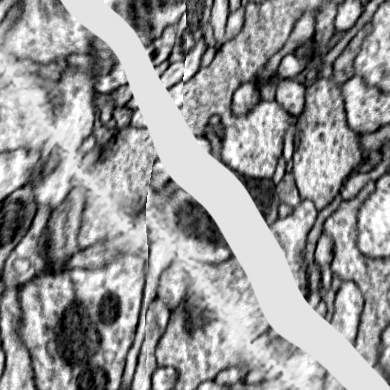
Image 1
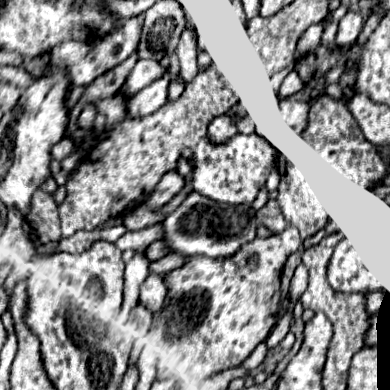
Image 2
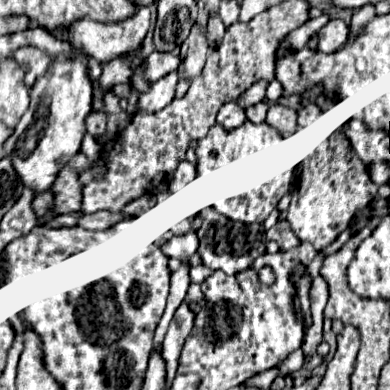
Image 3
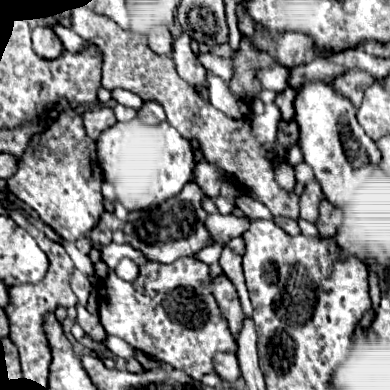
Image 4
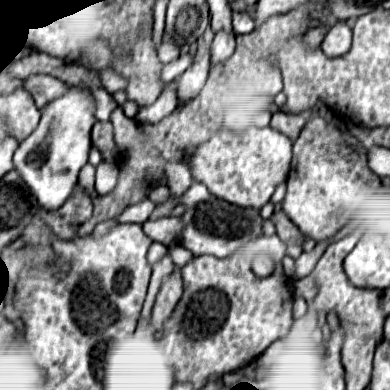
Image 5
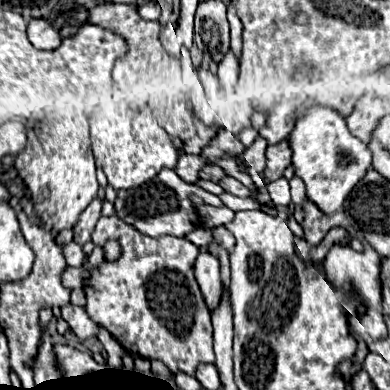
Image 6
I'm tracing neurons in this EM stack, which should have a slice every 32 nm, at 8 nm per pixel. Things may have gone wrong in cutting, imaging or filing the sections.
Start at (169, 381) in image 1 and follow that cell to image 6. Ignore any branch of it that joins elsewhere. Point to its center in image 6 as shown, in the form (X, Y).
(206, 375)

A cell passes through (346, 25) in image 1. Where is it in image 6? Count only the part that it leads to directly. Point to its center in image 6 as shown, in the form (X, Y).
(41, 36)

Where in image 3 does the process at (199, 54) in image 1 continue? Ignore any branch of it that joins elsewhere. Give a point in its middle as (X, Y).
(161, 94)

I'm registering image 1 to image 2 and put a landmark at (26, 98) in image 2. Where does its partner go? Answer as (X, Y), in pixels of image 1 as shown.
(57, 95)

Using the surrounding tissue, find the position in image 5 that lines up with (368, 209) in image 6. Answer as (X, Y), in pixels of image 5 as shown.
(10, 209)

